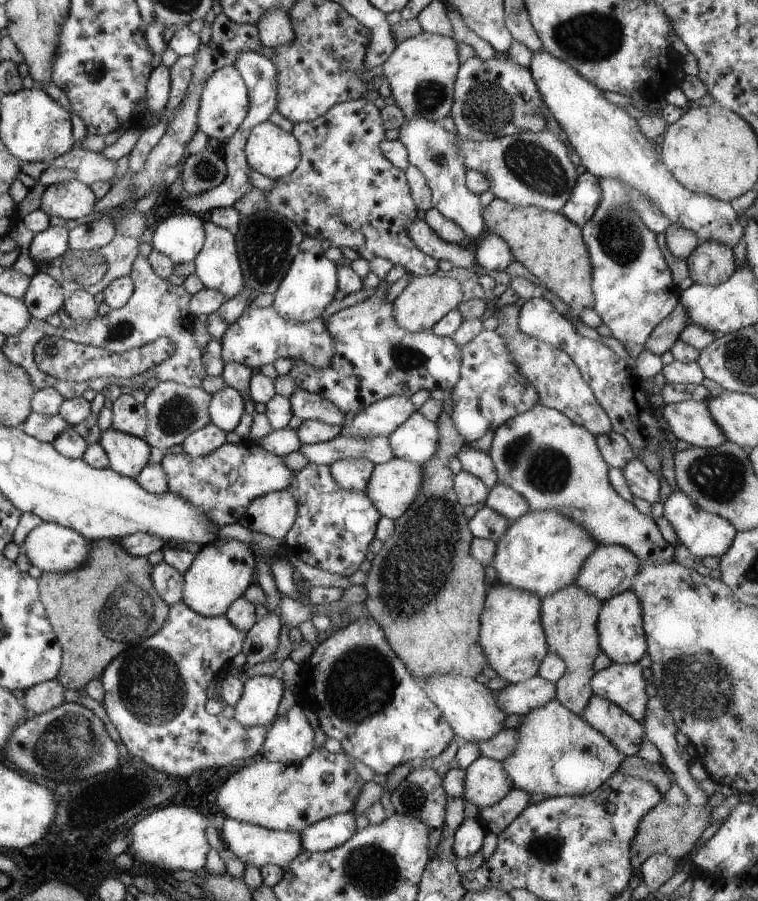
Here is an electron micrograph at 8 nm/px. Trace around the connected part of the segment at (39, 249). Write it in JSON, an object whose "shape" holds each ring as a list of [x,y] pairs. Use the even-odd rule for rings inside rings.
{"shape":[[[48,227],[46,230],[34,235],[28,248],[30,258],[34,263],[49,261],[69,249],[69,231],[66,228]]]}

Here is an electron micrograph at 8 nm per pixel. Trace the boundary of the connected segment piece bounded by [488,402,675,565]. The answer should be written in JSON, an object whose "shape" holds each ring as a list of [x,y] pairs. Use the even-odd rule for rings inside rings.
{"shape":[[[536,403],[526,412],[517,414],[495,428],[488,454],[493,460],[499,482],[519,492],[528,501],[532,511],[550,509],[569,516],[581,524],[597,544],[627,548],[642,563],[657,565],[675,560],[674,547],[664,540],[655,520],[651,516],[644,516],[634,503],[624,500],[613,489],[608,478],[609,466],[598,450],[595,436],[565,414]]]}

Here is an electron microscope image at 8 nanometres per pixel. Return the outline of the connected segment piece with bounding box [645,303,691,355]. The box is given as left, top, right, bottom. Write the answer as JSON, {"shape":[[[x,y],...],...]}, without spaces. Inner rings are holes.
{"shape":[[[678,303],[676,308],[650,333],[645,348],[654,354],[662,355],[679,338],[679,334],[690,323],[686,307]]]}

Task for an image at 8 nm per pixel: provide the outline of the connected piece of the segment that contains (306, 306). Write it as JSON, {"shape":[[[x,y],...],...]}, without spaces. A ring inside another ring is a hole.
{"shape":[[[305,237],[299,244],[298,252],[292,259],[287,273],[273,294],[272,306],[287,319],[305,323],[321,316],[324,309],[335,298],[339,289],[337,283],[337,264],[324,254],[321,242]]]}

